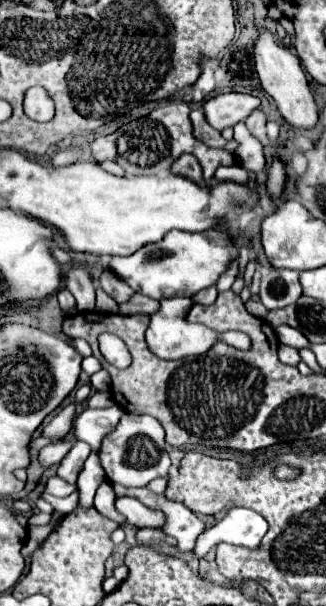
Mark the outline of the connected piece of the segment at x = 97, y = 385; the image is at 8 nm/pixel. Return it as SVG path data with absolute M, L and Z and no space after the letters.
M99 370L97 374L91 376L91 386L99 392L103 390L109 390L111 388L111 378L109 378L109 372L107 370Z

